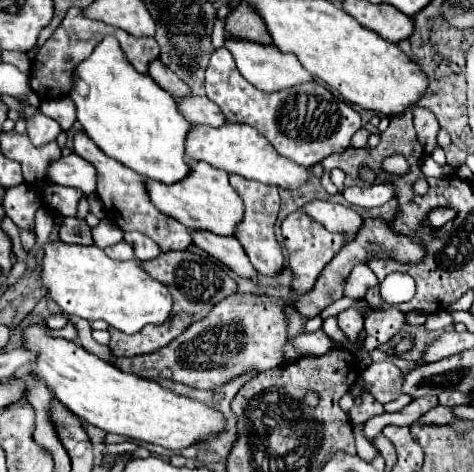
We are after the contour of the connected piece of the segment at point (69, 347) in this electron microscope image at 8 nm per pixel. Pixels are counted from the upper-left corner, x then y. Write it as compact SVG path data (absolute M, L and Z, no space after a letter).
M29 323L23 329L21 347L29 347L37 353L37 359L31 363L33 377L45 381L47 389L71 413L107 433L127 435L135 441L155 443L167 449L183 449L223 429L223 415L219 411L199 401L179 397L157 381L123 373L75 341L53 337L45 323Z

